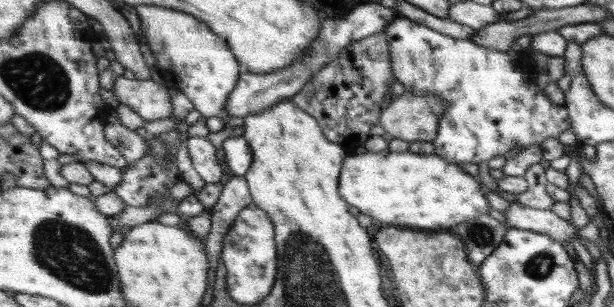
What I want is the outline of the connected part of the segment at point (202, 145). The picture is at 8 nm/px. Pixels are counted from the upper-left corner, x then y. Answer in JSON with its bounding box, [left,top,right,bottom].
[187,137,223,183]

